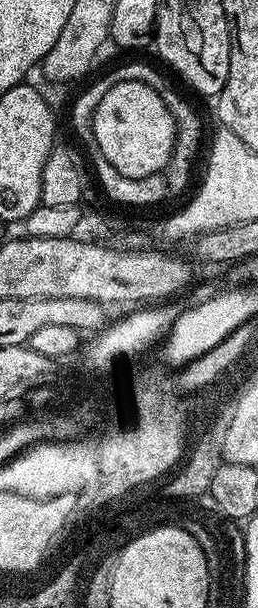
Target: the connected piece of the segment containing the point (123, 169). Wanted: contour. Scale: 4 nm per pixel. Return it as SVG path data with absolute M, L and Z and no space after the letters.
M141 80L122 81L106 93L92 117L94 141L118 173L148 181L151 175L159 176L164 171L175 147L176 125L170 109L154 89Z

